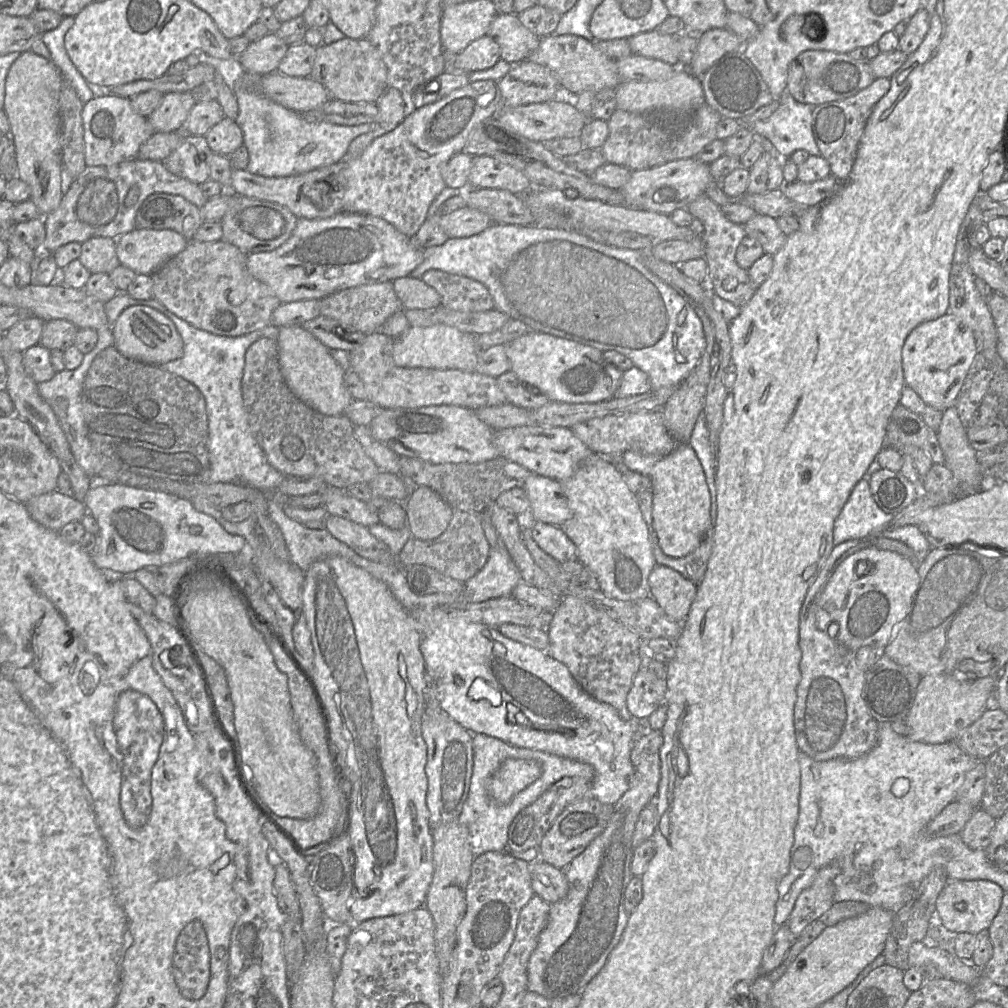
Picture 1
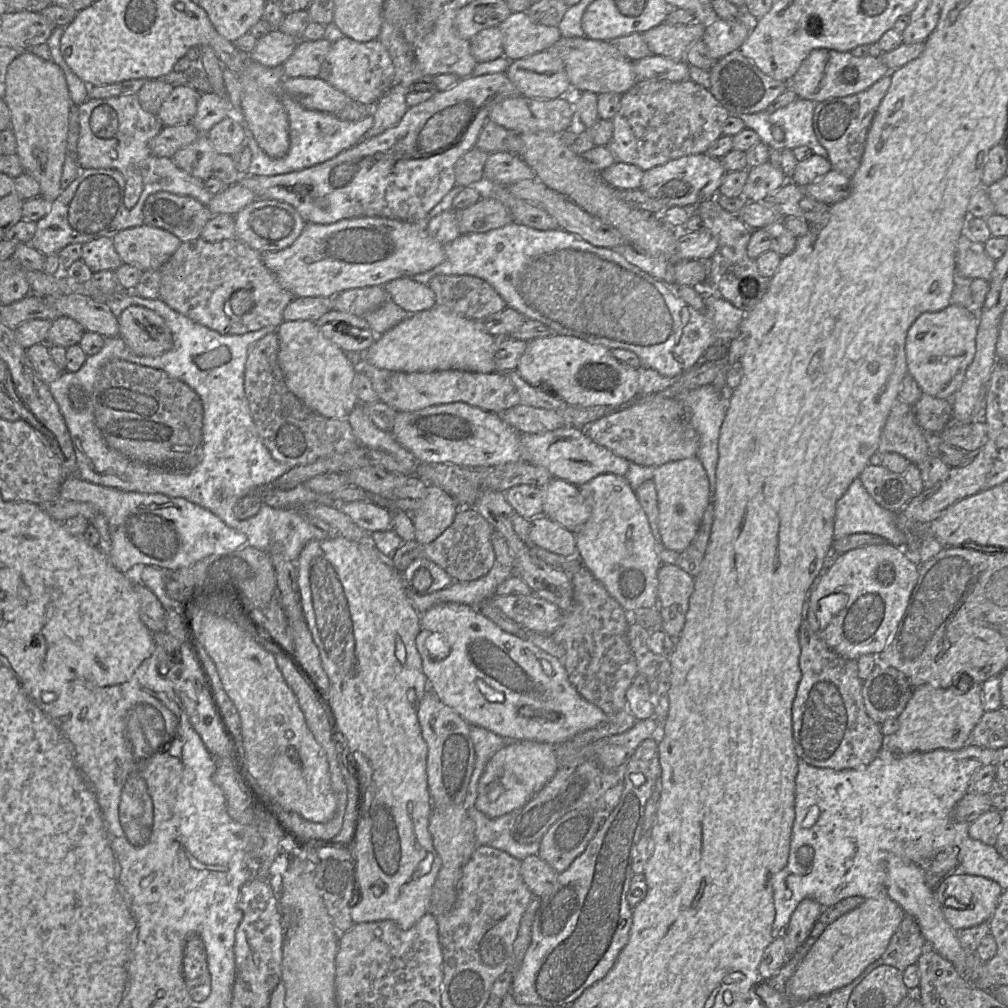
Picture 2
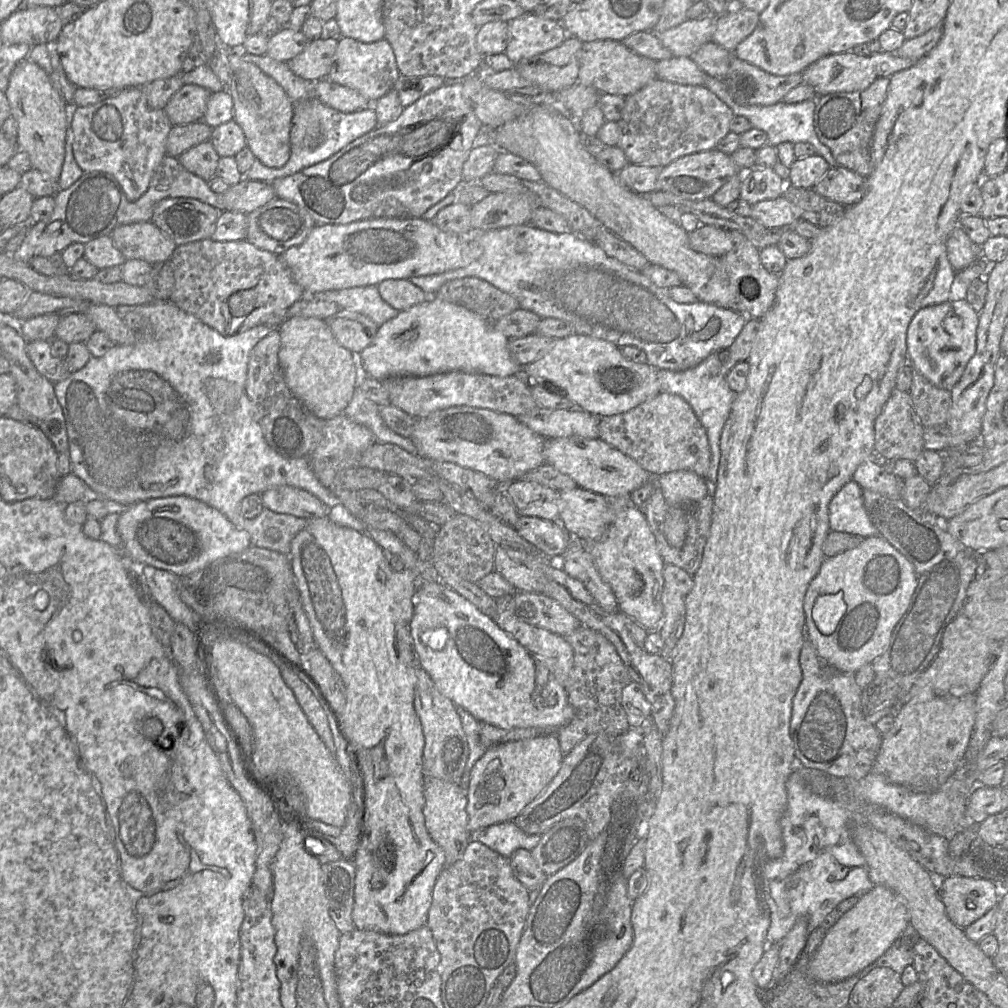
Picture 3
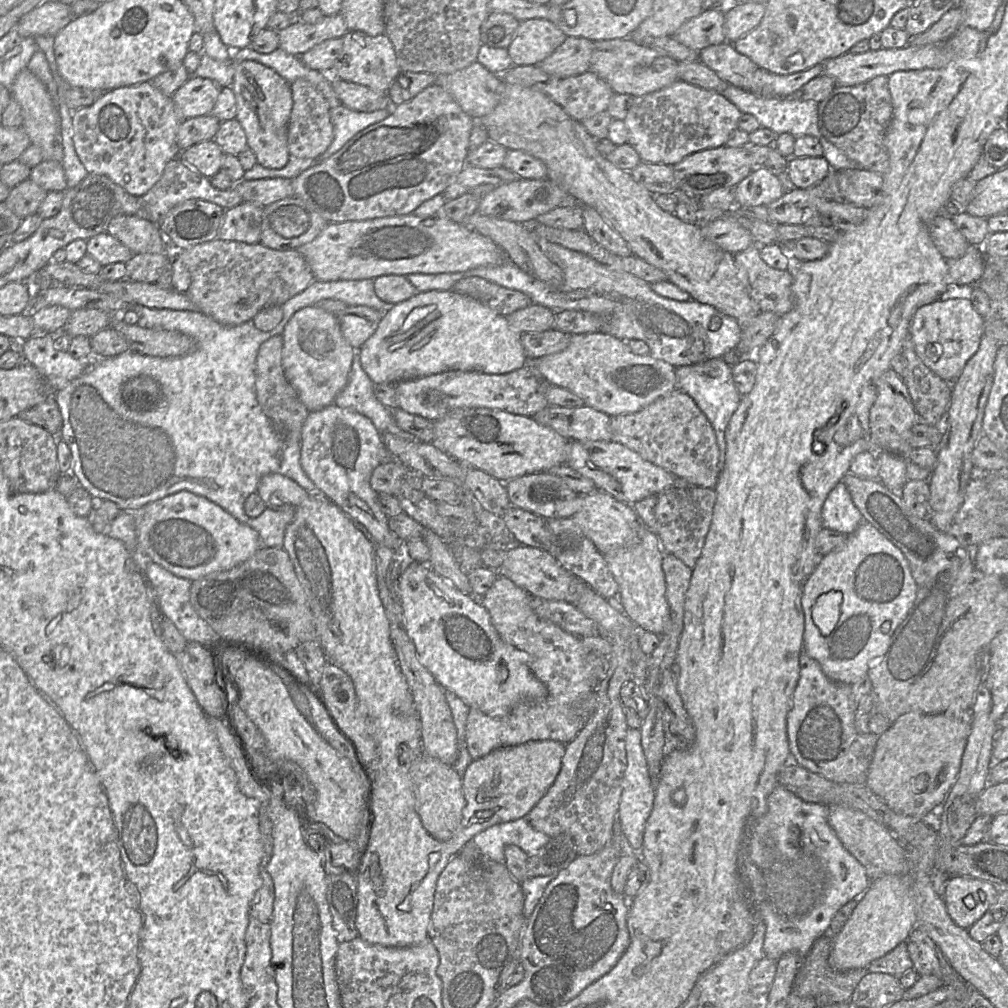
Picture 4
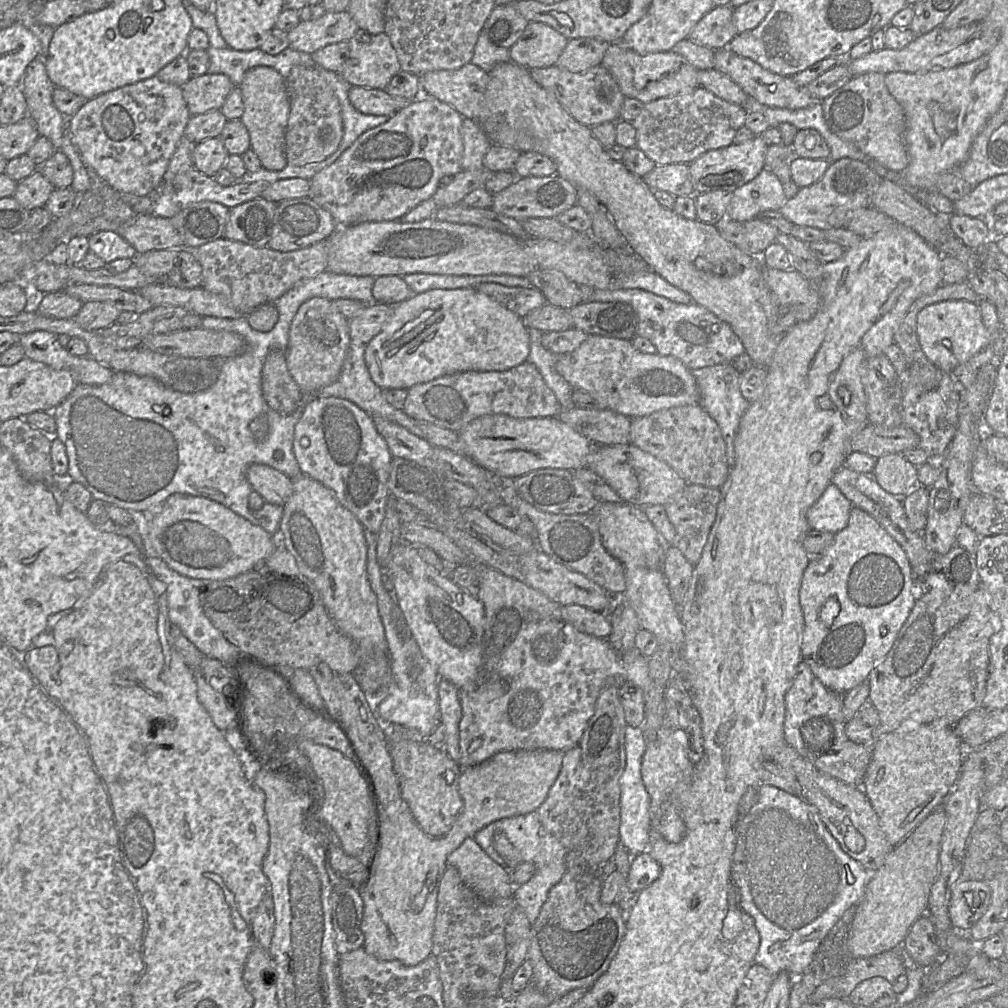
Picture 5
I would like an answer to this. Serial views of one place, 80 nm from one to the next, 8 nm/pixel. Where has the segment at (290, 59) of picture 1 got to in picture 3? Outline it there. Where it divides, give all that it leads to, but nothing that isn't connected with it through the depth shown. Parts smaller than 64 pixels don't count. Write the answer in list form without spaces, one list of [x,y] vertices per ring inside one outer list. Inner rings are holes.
[[[339,38],[311,40],[306,48],[287,64],[296,76],[305,80],[325,79],[331,69],[338,41]]]

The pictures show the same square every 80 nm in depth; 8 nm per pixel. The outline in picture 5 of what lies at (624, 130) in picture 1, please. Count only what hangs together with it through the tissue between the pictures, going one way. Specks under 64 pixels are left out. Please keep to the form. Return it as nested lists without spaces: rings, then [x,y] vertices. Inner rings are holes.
[[[696,87],[687,93],[645,103],[631,124],[636,129],[636,147],[657,165],[689,164],[709,150],[732,144],[746,116],[744,107],[723,100],[703,87]]]

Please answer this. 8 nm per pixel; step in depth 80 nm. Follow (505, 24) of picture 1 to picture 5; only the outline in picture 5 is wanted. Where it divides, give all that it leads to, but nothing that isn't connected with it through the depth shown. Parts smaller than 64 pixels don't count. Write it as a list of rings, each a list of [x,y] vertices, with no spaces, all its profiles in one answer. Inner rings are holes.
[[[529,21],[519,39],[509,48],[510,61],[527,69],[553,66],[568,39],[542,22]]]

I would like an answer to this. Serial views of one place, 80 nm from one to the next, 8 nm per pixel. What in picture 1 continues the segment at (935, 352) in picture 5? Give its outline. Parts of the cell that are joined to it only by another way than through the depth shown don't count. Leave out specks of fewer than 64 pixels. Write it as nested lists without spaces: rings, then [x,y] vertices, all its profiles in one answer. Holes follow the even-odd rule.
[[[946,313],[915,327],[902,347],[902,367],[905,385],[924,401],[944,411],[954,404],[977,354],[975,336],[958,317]]]

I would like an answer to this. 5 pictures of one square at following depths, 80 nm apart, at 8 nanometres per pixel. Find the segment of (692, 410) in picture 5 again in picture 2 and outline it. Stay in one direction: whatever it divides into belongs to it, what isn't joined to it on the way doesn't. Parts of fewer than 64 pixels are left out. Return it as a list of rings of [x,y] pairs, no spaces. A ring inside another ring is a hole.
[[[675,398],[630,403],[590,423],[583,431],[597,444],[629,462],[642,466],[658,467],[668,462],[695,457],[700,444],[690,415],[683,403]]]

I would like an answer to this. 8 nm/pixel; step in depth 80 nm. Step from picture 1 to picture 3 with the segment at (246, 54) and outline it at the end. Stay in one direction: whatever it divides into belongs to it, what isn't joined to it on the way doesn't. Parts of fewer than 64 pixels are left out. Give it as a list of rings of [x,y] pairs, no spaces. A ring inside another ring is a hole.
[[[283,27],[268,39],[266,55],[278,62],[289,62],[299,55],[310,40],[302,33],[289,27]]]

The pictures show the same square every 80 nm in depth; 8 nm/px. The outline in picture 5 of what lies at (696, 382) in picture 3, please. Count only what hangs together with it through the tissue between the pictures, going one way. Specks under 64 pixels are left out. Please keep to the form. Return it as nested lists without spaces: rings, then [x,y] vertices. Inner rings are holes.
[[[718,364],[691,370],[699,388],[699,404],[718,424],[726,444],[726,458],[729,467],[735,464],[734,439],[740,420],[749,406],[741,391],[741,373],[731,364]]]

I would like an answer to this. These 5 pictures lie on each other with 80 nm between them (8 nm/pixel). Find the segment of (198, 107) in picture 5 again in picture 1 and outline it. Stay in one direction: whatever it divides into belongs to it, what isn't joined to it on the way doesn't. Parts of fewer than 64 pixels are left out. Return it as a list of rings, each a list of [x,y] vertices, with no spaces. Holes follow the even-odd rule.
[[[191,92],[167,93],[147,118],[155,132],[183,131],[189,112],[195,104],[196,100]]]

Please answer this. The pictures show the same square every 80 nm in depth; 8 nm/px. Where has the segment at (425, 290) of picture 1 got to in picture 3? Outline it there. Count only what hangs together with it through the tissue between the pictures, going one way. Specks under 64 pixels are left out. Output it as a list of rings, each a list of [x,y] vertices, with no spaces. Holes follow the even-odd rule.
[[[387,279],[380,282],[377,288],[383,300],[398,311],[404,311],[429,299],[429,296],[409,279]]]

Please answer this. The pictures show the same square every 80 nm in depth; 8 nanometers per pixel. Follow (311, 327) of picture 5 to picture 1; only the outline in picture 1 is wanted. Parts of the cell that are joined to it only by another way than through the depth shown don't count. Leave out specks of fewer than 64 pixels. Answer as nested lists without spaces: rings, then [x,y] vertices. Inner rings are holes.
[[[302,325],[278,327],[278,360],[285,383],[306,405],[324,415],[344,414],[352,396],[344,384],[346,372],[332,357],[330,349]]]

